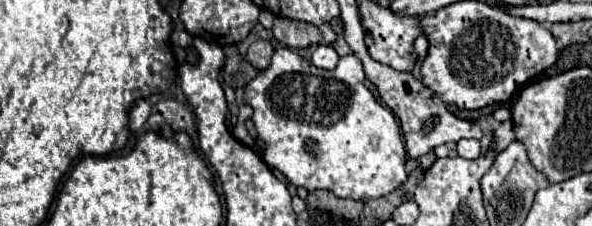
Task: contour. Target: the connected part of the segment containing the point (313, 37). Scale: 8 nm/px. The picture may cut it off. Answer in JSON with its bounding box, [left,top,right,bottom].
[272,17,336,47]

